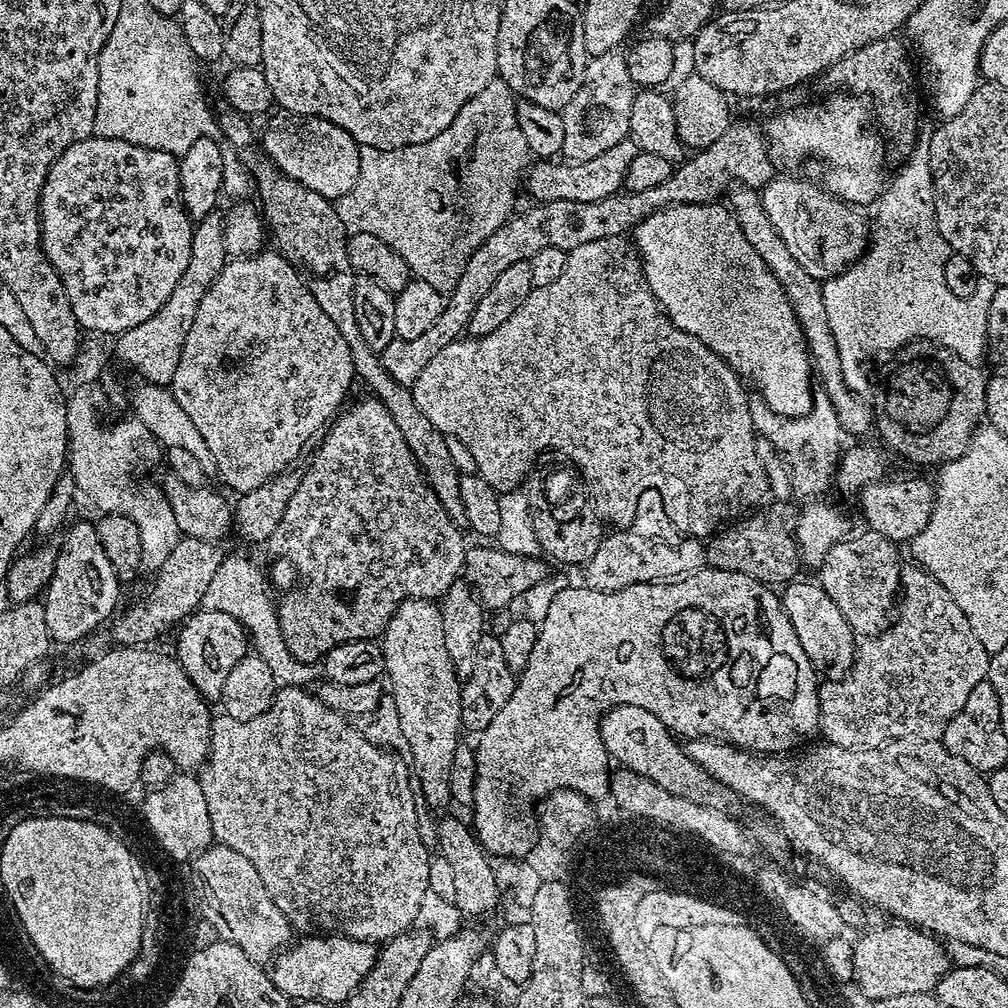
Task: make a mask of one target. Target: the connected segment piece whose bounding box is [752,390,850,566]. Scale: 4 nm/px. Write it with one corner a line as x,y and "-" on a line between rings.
820,390
813,395
812,409
805,416
783,416
772,412
767,406
756,406
752,410
752,425
756,428
757,437
764,439
765,436
772,444
784,444
792,488
802,499
808,500
796,517
796,545
800,547
800,558
805,565
820,566
832,549
850,536
847,518
834,505
816,500
827,494
828,487
833,487
842,459
840,443
846,440
846,433
838,422
838,414
827,392

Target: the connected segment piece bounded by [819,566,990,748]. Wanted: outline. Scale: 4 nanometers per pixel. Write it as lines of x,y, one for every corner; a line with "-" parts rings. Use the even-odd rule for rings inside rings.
919,566
905,567
900,574
900,595
898,597
898,611
895,613
894,619
889,623
888,627
875,637
871,642
859,649
856,657
856,663
851,673
844,677
843,680
833,683
832,689
825,691
820,698
820,726
819,731
824,732
824,736
829,741
829,745
838,748
881,748
884,744
890,744
894,740
907,740
915,737
915,732
921,732
919,735
923,739
933,742
939,741
944,735
946,726
950,722
950,718
954,718
954,714
958,714
958,710
962,710
962,706
966,704
966,698
970,698
970,694
974,691
974,686
985,683
988,678
988,661
990,653
982,646
982,642
978,642
974,630
970,630
970,622
966,622
966,614
962,614
962,610
958,610
958,602
954,602
954,598
950,598
950,590
946,590
946,586
942,586
942,582
938,582
930,573

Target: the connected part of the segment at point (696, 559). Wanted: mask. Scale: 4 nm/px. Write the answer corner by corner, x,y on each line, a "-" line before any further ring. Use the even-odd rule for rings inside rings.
621,528
605,535
598,546
594,558
583,569
583,583
595,592
624,592
639,584
677,584
680,580
698,574
706,567
706,548
695,536
678,534
678,544
674,550
666,548
636,548
630,540
630,530

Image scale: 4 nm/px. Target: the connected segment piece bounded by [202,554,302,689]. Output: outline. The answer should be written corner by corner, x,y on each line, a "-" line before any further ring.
225,555
224,561
218,566
218,574
214,574
206,589
202,608
205,612
228,614
240,624
241,629
250,637
255,655
260,656
268,667
272,683
277,689
301,687
299,672
302,671
302,666
293,658
282,639
273,607
266,600
255,566
244,557

